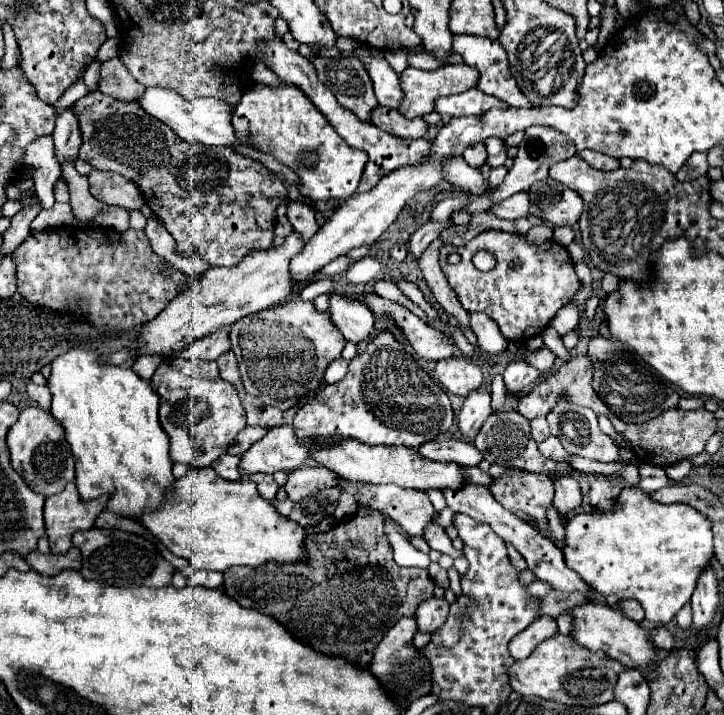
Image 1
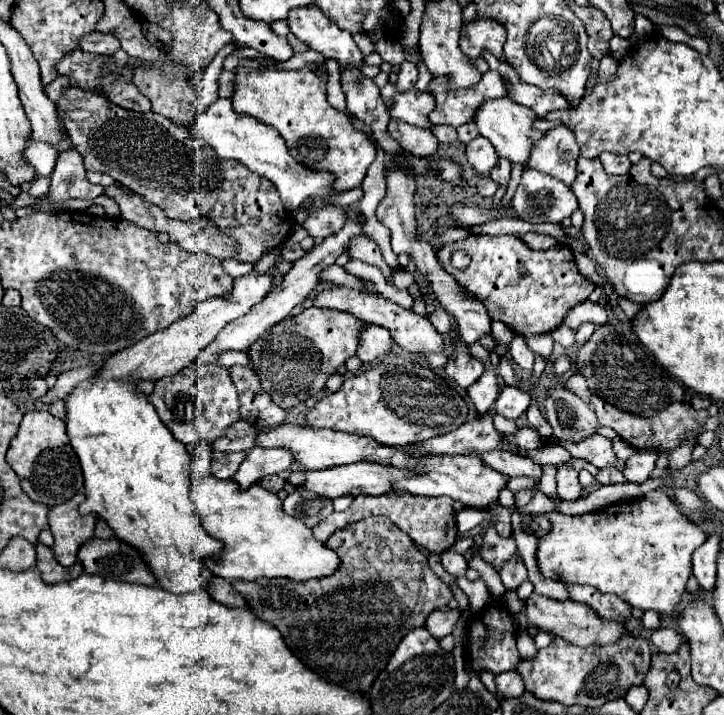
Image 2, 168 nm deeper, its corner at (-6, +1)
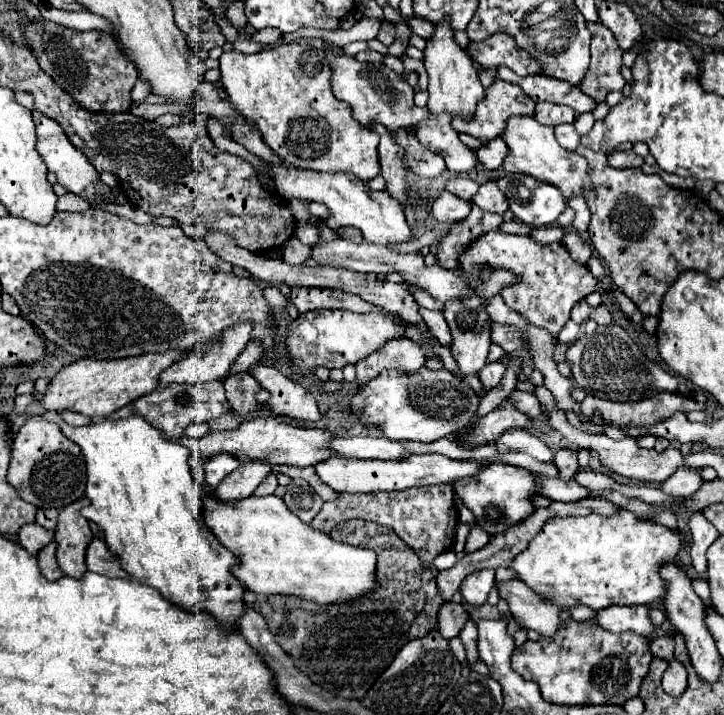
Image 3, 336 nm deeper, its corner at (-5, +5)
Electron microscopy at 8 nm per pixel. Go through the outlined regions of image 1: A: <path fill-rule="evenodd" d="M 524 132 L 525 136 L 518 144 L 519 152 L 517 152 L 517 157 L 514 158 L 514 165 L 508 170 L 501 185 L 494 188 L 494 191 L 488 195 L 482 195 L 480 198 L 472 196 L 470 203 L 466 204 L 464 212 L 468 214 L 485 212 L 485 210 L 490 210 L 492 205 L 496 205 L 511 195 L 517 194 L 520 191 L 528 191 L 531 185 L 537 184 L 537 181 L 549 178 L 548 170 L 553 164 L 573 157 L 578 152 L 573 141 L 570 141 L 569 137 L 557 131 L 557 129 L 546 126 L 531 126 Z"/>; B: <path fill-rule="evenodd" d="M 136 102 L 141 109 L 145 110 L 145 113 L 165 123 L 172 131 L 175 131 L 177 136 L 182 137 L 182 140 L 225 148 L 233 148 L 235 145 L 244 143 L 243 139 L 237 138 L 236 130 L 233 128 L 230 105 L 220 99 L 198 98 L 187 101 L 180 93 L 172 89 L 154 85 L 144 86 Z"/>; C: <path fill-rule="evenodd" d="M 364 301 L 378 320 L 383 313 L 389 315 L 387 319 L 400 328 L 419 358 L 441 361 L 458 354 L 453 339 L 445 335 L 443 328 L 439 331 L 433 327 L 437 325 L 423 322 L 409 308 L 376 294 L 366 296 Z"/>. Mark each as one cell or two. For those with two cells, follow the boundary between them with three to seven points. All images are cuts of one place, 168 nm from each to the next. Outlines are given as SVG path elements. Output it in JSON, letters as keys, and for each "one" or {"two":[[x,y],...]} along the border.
{"A":"one","B":"one","C":"one"}

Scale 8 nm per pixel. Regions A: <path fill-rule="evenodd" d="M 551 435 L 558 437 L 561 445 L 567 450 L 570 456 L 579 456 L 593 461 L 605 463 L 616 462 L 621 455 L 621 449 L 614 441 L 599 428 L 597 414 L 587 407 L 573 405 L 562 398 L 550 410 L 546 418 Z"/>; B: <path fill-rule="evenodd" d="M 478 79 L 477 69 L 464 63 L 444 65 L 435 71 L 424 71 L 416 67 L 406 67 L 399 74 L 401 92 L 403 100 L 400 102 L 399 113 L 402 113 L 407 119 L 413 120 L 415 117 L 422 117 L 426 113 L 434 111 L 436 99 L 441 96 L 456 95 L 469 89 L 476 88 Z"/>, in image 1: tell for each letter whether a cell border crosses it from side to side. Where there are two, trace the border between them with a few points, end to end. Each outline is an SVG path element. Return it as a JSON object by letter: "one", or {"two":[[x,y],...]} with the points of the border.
{"A":"one","B":"one"}

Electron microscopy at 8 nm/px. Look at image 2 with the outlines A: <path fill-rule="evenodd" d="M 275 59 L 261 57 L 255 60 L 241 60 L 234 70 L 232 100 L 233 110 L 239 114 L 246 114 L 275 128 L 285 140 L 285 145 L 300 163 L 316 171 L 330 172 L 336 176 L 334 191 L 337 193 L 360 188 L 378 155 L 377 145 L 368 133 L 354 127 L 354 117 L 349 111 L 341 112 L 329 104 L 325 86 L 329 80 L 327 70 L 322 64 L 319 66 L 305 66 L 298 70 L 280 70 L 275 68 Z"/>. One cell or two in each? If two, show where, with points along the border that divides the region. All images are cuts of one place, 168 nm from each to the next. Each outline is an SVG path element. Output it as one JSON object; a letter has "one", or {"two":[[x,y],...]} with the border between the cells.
{"A":"one"}

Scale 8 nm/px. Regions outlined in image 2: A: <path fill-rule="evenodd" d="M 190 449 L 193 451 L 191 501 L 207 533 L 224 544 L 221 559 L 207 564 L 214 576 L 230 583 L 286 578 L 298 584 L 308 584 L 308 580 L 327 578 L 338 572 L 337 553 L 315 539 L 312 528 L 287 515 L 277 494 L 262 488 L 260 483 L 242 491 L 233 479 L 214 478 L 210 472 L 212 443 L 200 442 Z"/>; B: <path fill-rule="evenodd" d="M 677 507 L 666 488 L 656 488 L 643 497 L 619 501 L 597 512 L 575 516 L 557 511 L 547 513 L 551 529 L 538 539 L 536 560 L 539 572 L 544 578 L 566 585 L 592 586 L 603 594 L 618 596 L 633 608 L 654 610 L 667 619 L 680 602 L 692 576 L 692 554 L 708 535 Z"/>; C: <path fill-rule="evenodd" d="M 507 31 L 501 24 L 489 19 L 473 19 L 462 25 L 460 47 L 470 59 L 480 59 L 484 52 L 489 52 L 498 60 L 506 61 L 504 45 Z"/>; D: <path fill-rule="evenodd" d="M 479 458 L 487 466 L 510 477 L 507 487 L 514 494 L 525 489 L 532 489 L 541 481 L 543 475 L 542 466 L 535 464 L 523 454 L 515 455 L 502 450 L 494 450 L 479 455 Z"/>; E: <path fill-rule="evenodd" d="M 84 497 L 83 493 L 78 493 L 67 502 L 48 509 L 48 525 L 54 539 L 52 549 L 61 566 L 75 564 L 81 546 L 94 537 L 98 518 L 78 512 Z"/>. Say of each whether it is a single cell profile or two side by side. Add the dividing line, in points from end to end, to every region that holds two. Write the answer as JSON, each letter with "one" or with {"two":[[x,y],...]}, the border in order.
{"A":"one","B":"one","C":"one","D":{"two":[[509,476],[528,475],[537,482]]},"E":"one"}

